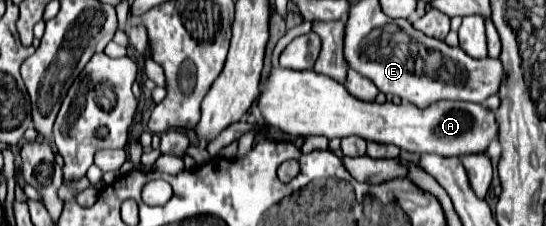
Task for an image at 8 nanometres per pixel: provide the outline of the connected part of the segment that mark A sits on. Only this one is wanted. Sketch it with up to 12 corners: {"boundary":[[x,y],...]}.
{"boundary":[[272,67],[258,97],[288,135],[358,135],[460,157],[496,139],[478,103],[362,103],[316,71]]}

